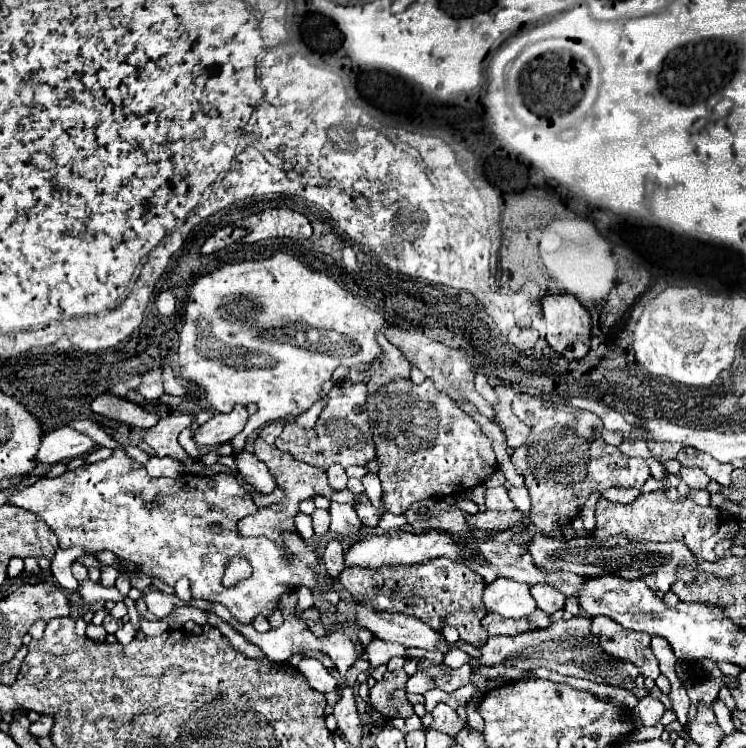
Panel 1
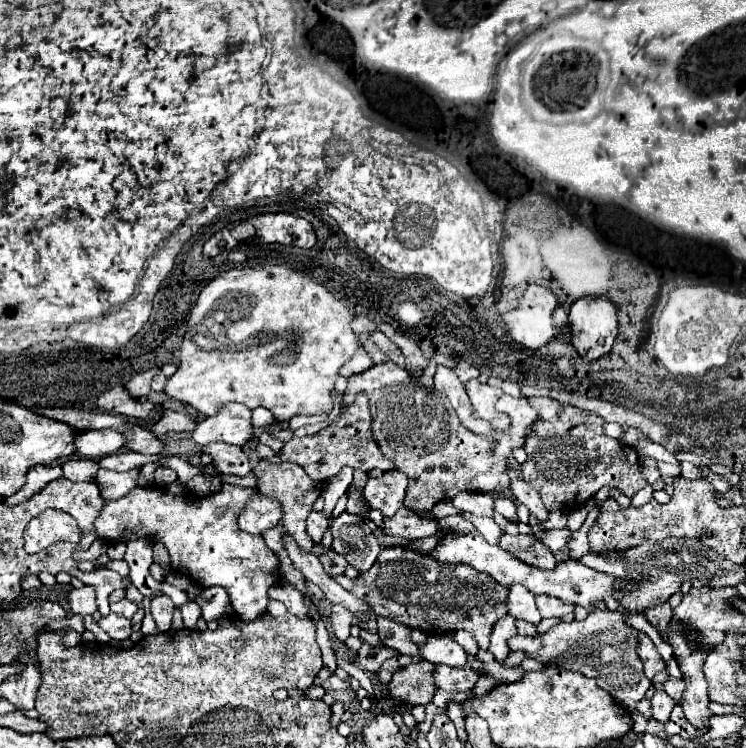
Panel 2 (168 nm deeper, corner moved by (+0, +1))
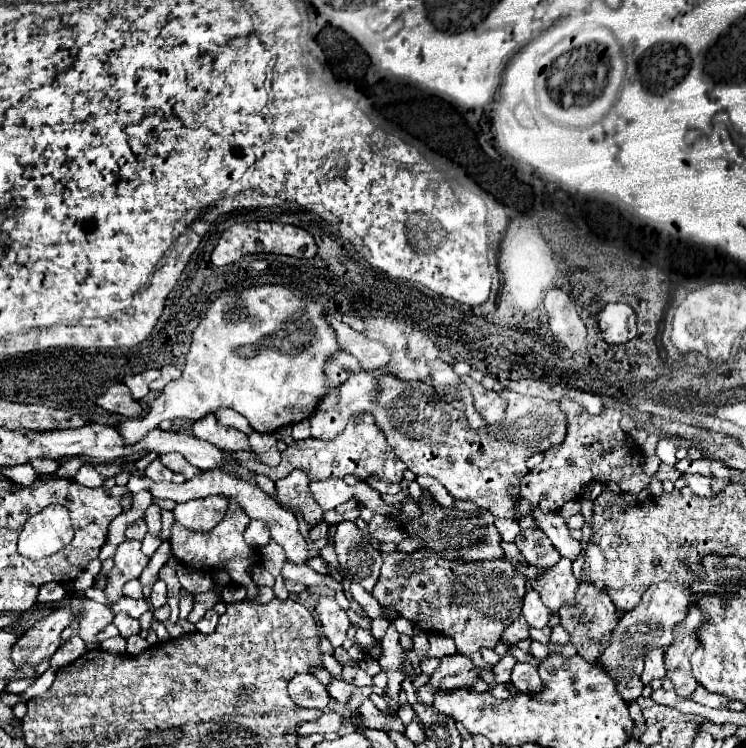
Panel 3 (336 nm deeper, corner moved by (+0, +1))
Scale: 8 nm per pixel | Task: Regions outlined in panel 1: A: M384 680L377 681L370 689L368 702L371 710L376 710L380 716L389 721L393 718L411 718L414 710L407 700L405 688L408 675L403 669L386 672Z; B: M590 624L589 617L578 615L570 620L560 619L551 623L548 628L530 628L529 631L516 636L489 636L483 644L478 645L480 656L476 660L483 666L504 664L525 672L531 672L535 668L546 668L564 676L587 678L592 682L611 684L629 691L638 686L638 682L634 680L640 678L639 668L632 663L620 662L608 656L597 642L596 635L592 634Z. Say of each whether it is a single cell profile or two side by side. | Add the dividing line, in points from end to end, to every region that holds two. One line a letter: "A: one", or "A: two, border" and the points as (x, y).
A: one
B: one

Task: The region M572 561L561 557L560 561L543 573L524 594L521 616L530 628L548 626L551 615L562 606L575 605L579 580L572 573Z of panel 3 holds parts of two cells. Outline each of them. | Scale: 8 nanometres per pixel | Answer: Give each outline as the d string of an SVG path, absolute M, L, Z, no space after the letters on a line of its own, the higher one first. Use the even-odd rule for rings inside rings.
M561 557L560 561L543 573L537 581L532 581L529 587L537 592L548 607L550 614L558 613L562 606L575 605L576 590L579 580L572 573L572 561Z
M528 587L524 594L521 616L526 619L530 628L544 628L551 619L550 610L544 606L539 594L531 587Z

